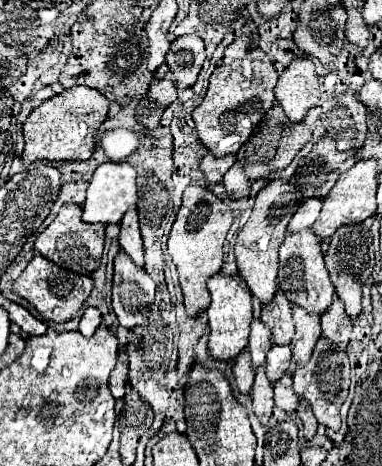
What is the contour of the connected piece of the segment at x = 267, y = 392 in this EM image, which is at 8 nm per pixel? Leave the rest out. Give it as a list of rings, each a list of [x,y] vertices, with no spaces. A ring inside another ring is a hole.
[[[257,367],[255,371],[255,383],[251,389],[251,399],[253,399],[253,413],[265,425],[273,413],[273,387],[269,379],[265,377],[265,367]]]

